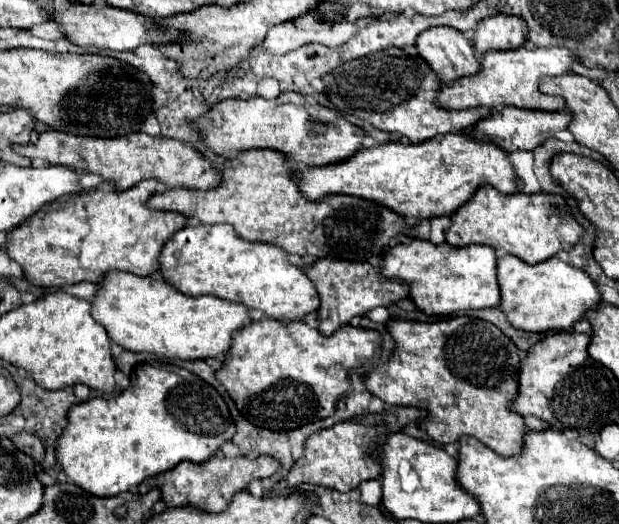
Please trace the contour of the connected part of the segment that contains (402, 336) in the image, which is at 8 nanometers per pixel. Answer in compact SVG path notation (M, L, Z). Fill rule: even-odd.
M390 317L386 329L392 335L396 347L388 363L384 363L382 367L374 367L370 373L364 375L364 385L372 395L380 397L388 405L410 405L416 409L424 409L428 415L418 423L418 429L426 431L428 437L440 445L456 443L462 435L470 435L498 455L510 457L520 453L526 427L522 417L510 409L510 403L518 393L516 375L520 355L518 347L496 325L476 317L454 317L436 323Z

